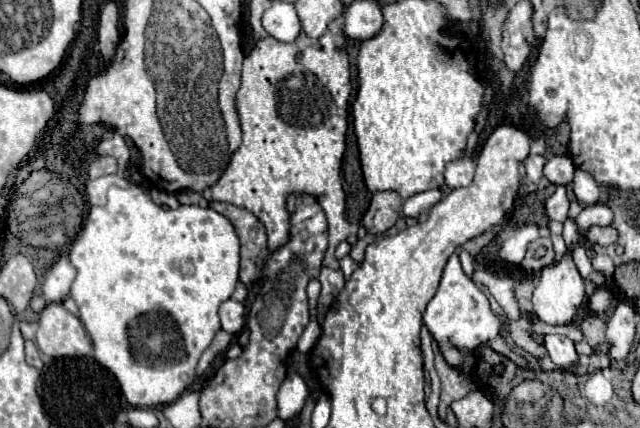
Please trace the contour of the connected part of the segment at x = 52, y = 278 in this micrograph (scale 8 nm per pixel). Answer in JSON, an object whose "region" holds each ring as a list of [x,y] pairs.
{"region":[[[61,256],[59,262],[53,264],[51,270],[47,270],[43,280],[43,298],[47,302],[63,302],[69,296],[69,288],[73,282],[73,266],[67,256]]]}

